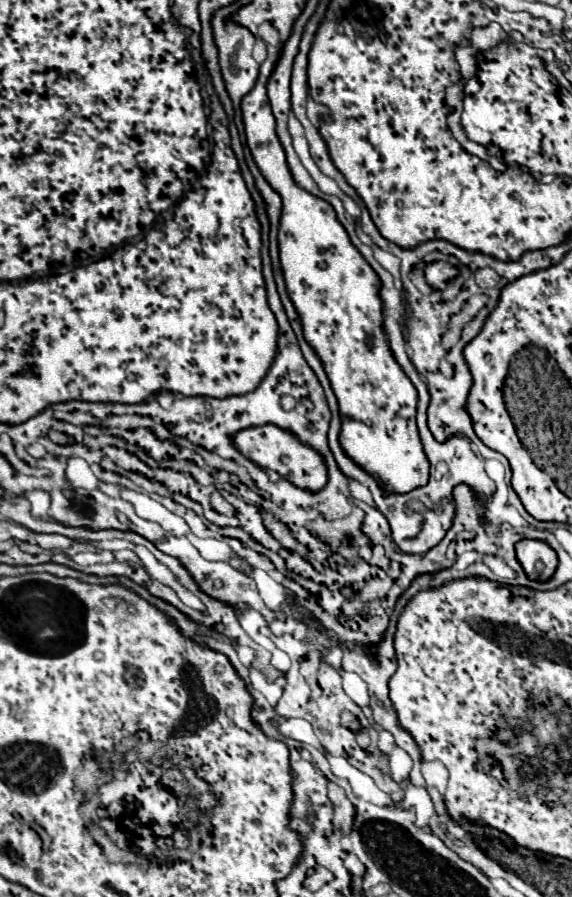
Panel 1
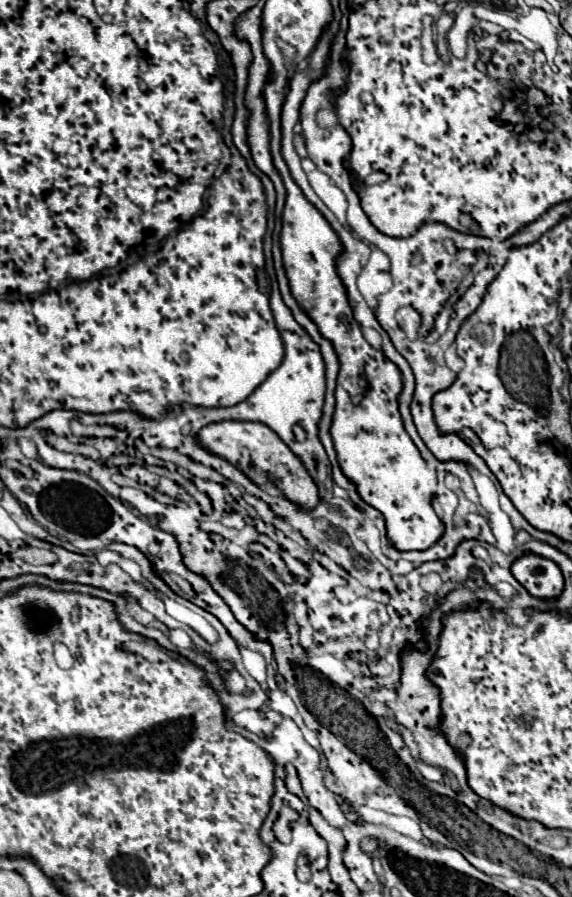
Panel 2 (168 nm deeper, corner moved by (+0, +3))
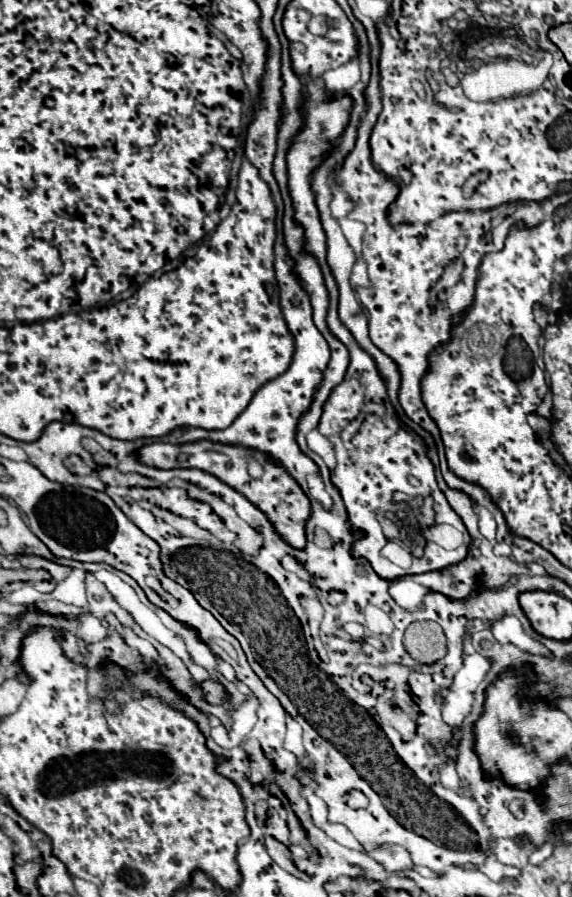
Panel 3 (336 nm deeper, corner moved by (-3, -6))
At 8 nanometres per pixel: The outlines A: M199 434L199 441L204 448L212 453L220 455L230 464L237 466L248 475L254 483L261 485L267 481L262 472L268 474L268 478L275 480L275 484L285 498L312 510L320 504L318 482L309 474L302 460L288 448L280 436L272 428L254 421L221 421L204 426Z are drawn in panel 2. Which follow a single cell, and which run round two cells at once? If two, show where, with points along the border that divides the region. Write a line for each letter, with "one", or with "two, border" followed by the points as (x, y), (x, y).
A: one

